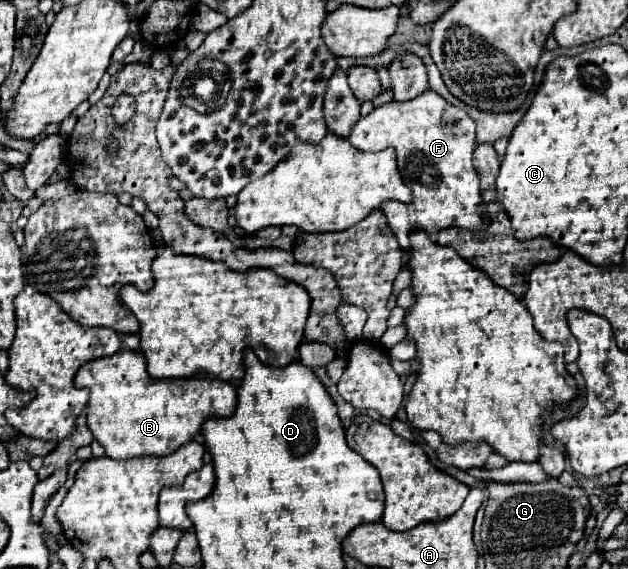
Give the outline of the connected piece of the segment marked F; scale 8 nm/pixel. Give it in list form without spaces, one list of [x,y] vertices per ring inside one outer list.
[[[427,89],[409,101],[389,101],[375,107],[353,125],[349,141],[361,151],[377,152],[385,147],[397,151],[399,171],[413,191],[413,201],[383,203],[381,211],[403,251],[409,249],[409,229],[425,229],[427,233],[433,233],[445,227],[473,231],[487,227],[487,209],[481,199],[479,177],[471,163],[477,145],[475,121],[467,111],[447,103],[433,89]]]

